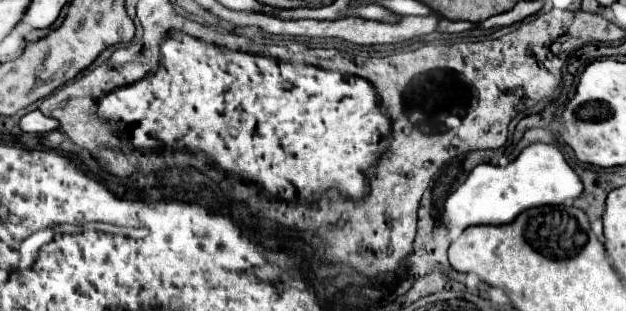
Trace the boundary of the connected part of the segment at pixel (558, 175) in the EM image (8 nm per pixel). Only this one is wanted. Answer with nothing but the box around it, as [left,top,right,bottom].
[440,143,584,239]

